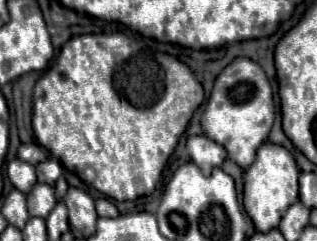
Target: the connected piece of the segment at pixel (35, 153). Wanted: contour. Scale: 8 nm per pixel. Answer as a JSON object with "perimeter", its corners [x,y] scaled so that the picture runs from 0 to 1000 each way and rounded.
{"perimeter":[[[66,598],[60,606],[60,656],[73,672],[91,672],[91,680],[123,680],[123,672],[142,672],[148,664],[148,639],[136,631],[136,614],[123,598]]]}

